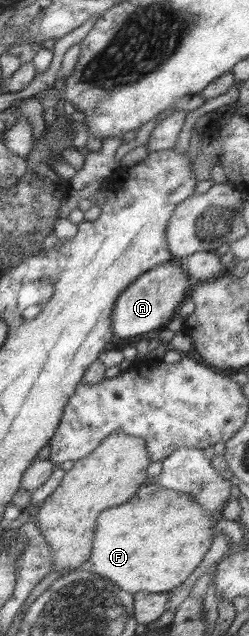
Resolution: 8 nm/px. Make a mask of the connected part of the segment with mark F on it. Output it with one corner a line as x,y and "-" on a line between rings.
142,484
136,493
124,504
105,508
96,517
96,528
92,541
92,552
86,562
79,567
93,574
112,580
120,590
129,593
168,593
171,588
178,587
194,569
208,550
214,533
214,522
208,510
196,504
186,494
158,486
158,484

